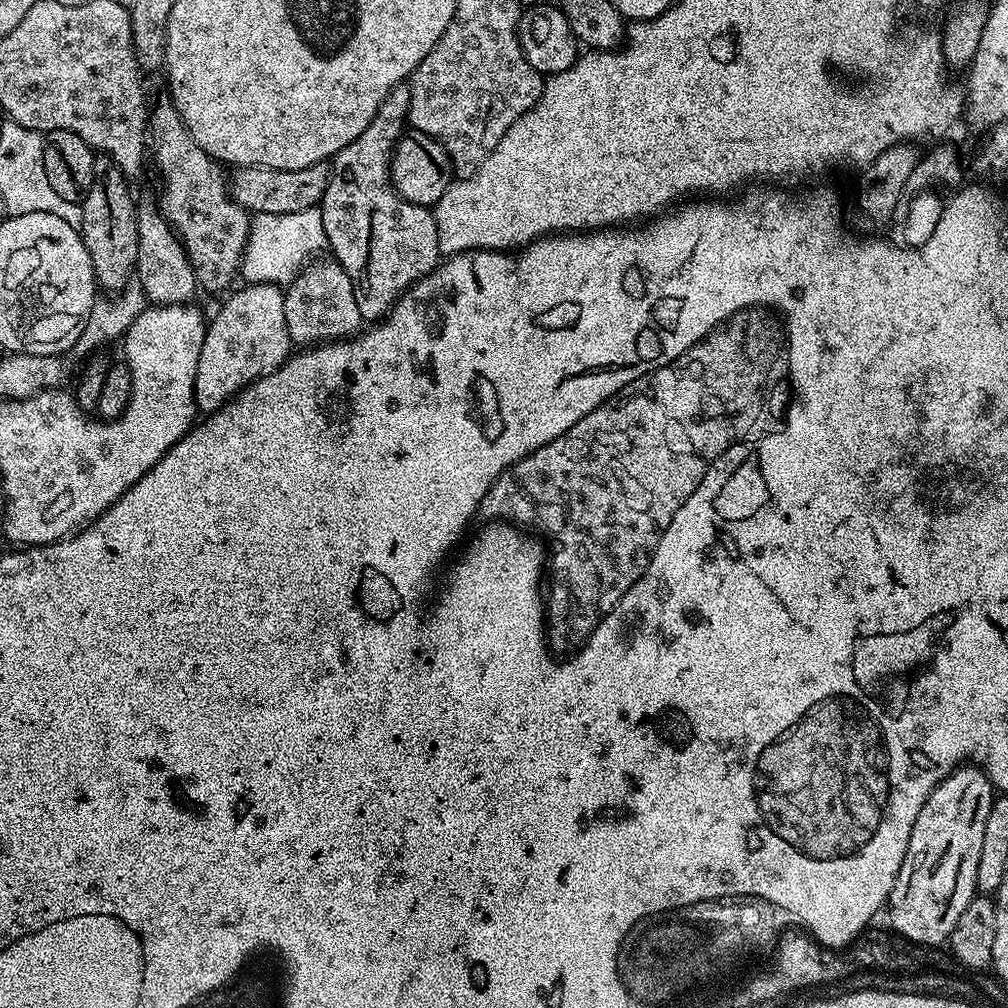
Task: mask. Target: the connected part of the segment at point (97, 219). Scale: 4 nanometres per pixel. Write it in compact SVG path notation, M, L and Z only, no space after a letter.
M103 154L97 155L94 162L94 182L90 194L86 194L80 205L82 222L80 236L90 254L94 266L96 283L105 293L119 294L133 279L138 258L138 226L136 225L137 201L132 200L132 188L129 177L124 175L117 164Z

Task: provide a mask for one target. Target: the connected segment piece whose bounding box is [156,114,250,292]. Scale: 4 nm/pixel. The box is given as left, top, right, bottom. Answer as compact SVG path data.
M169 116L156 132L156 164L164 183L164 193L158 199L159 210L179 236L188 261L196 269L199 287L208 292L231 289L248 241L250 214L233 198L229 177L220 161L206 154L206 150L190 138L179 116Z

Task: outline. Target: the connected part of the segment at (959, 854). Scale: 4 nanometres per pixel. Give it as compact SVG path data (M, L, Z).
M961 766L953 768L952 773L945 776L943 780L937 784L936 789L926 798L926 806L922 806L922 810L918 814L918 818L914 822L914 830L910 834L910 842L906 846L906 858L902 858L902 866L898 870L898 878L894 878L894 886L888 895L888 903L886 905L886 916L888 912L888 920L892 923L892 928L900 936L905 936L908 940L913 940L916 944L940 944L951 937L954 926L958 926L958 918L962 918L962 910L966 910L966 906L972 897L977 895L976 879L978 878L978 857L982 854L982 834L986 830L986 814L990 814L990 806L994 799L994 789L992 783L988 780L988 775L984 773L983 768L979 766Z

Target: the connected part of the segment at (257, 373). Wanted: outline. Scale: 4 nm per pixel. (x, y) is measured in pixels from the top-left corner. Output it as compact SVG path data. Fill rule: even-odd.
M245 283L243 287L240 289L237 287L231 293L233 296L217 310L213 320L211 317L207 321L204 329L202 354L198 354L198 374L196 375L196 406L204 414L216 412L243 388L281 368L294 348L290 334L286 330L285 289L279 284Z

